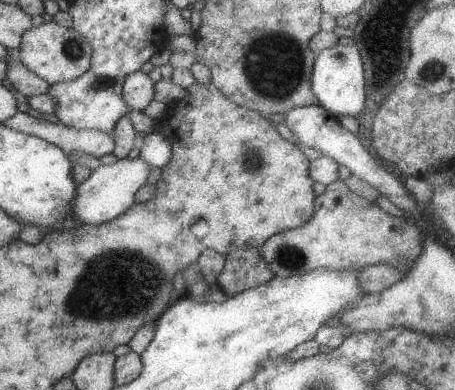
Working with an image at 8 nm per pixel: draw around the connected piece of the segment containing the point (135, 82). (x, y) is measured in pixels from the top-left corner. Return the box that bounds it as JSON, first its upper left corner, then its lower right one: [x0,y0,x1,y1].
[122,71,153,111]

